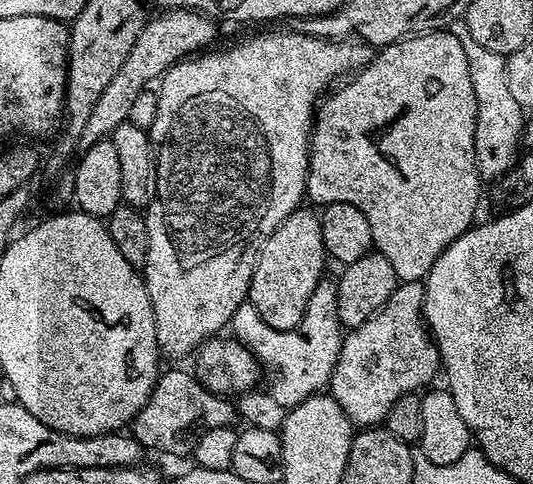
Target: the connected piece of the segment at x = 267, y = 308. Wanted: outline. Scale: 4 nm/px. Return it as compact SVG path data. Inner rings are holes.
M299 208L290 213L278 227L266 237L262 243L262 249L254 260L254 275L250 281L248 301L255 306L260 320L268 324L268 327L297 331L302 325L309 301L312 300L317 286L323 281L324 271L327 269L327 252L324 248L324 236L322 235L322 220L317 213Z

